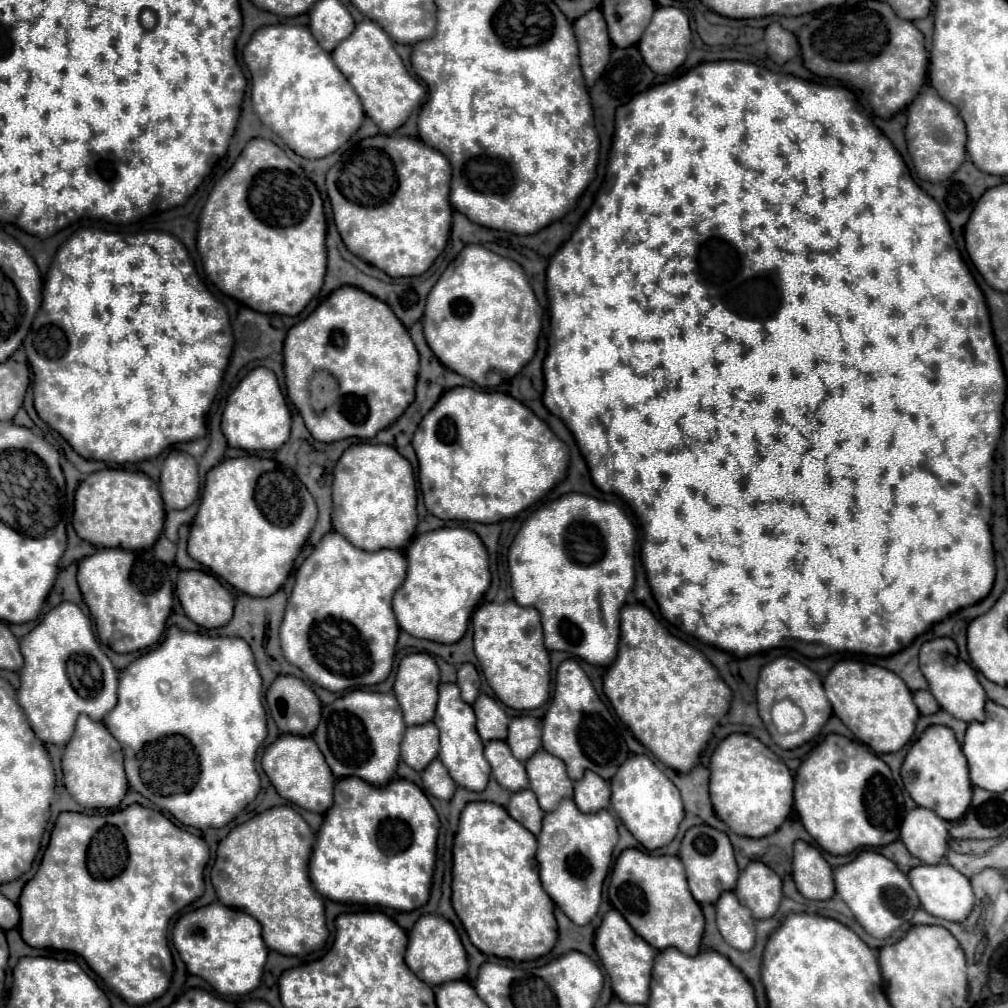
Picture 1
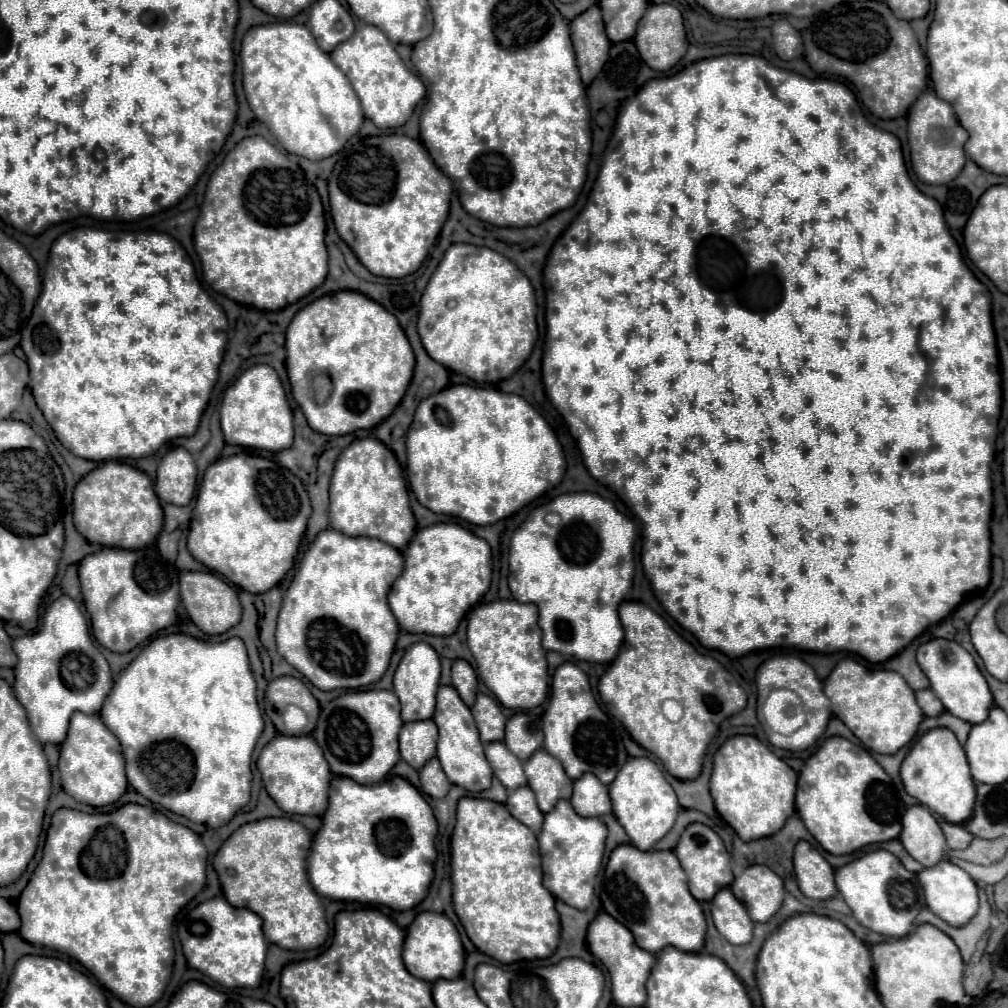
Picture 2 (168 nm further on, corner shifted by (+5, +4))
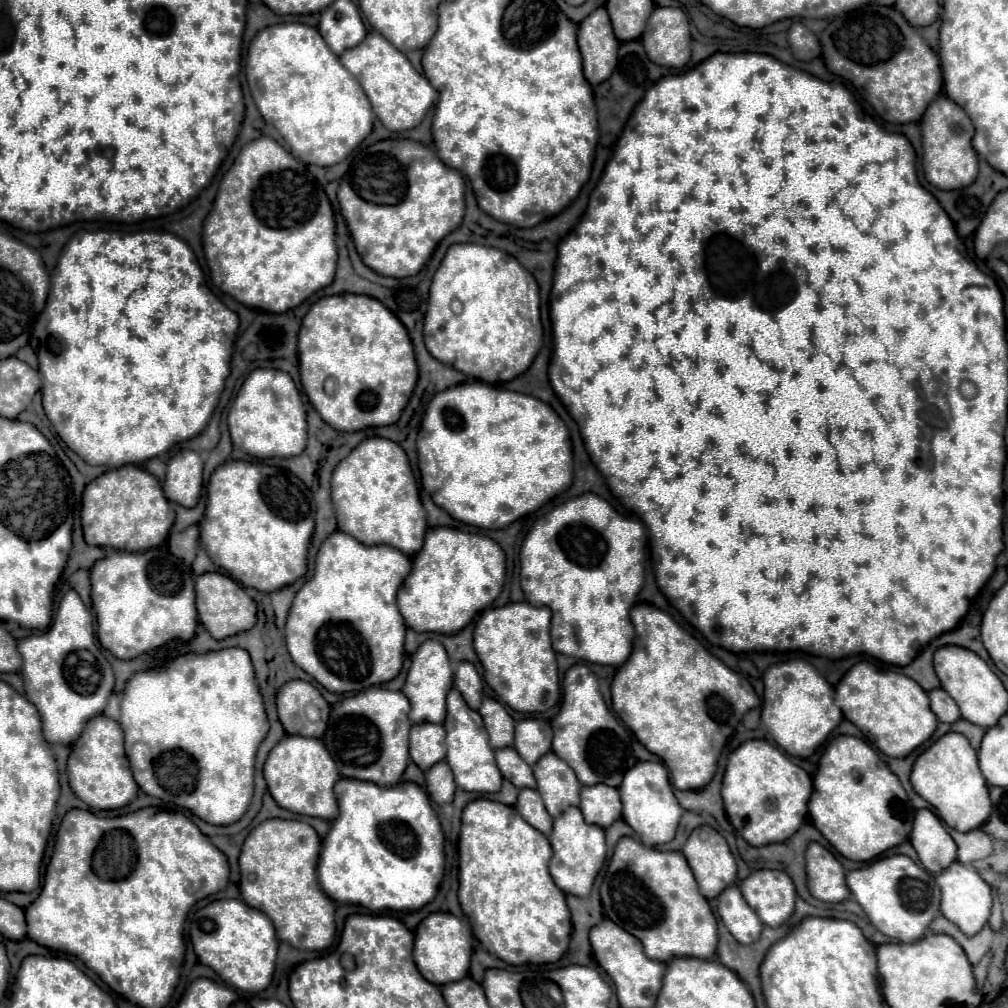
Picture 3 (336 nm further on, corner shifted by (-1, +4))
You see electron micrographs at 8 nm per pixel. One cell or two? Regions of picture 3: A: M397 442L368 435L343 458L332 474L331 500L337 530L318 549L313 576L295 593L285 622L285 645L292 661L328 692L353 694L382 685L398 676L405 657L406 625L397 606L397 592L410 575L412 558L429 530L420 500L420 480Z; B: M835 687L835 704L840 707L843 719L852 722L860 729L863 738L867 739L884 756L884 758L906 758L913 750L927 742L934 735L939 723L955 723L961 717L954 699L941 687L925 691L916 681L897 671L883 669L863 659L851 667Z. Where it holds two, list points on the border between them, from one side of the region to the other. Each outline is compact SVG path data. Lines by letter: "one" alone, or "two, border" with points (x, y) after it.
A: two, border (337, 530), (349, 533), (366, 545), (391, 545), (411, 558)
B: two, border (927, 691), (930, 709), (939, 722)

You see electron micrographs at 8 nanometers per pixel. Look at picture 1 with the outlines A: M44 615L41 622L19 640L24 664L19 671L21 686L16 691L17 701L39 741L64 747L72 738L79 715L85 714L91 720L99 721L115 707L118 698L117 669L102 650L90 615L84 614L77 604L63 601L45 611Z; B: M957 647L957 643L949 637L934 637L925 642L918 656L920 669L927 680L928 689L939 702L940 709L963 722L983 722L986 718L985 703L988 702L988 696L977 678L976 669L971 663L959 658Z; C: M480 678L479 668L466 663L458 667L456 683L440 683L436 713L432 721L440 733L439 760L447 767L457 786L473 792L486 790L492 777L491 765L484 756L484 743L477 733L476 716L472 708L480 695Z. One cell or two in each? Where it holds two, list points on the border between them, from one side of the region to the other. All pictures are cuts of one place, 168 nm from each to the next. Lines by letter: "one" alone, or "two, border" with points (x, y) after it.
A: one
B: one
C: two, border (456, 683), (460, 696), (471, 705)

